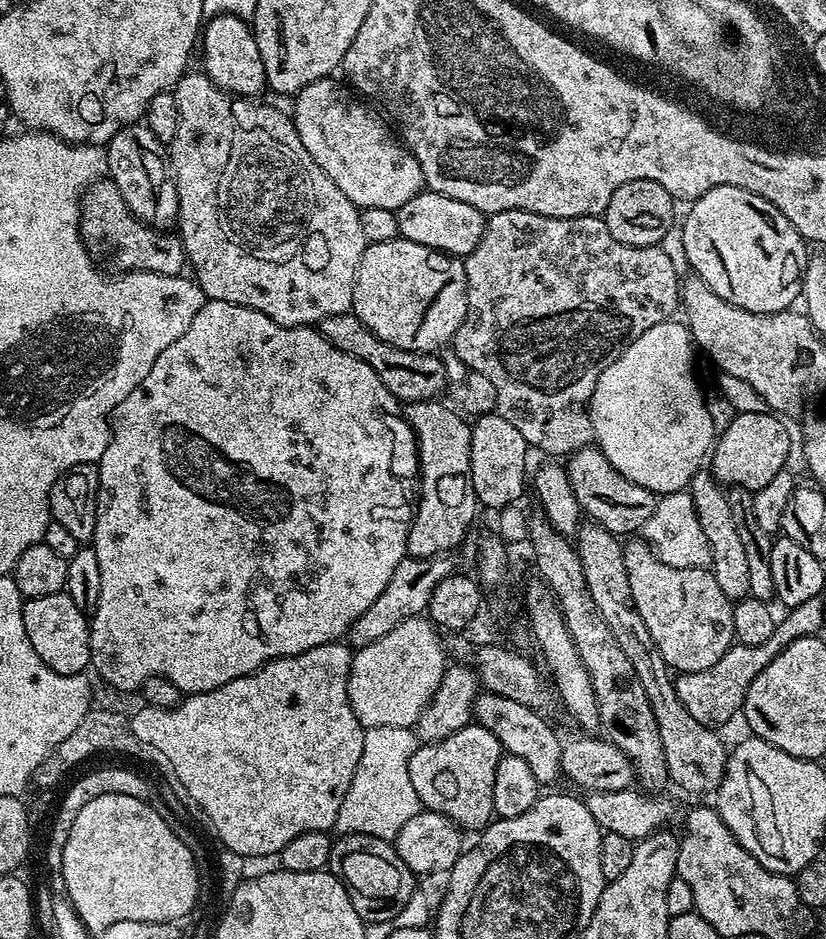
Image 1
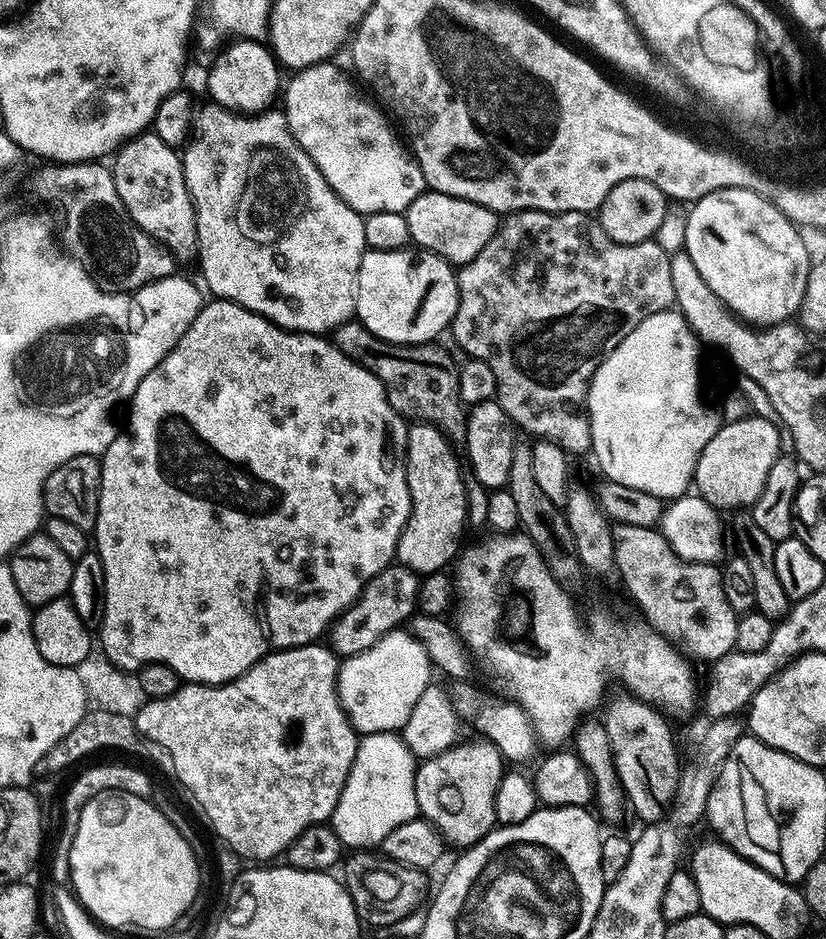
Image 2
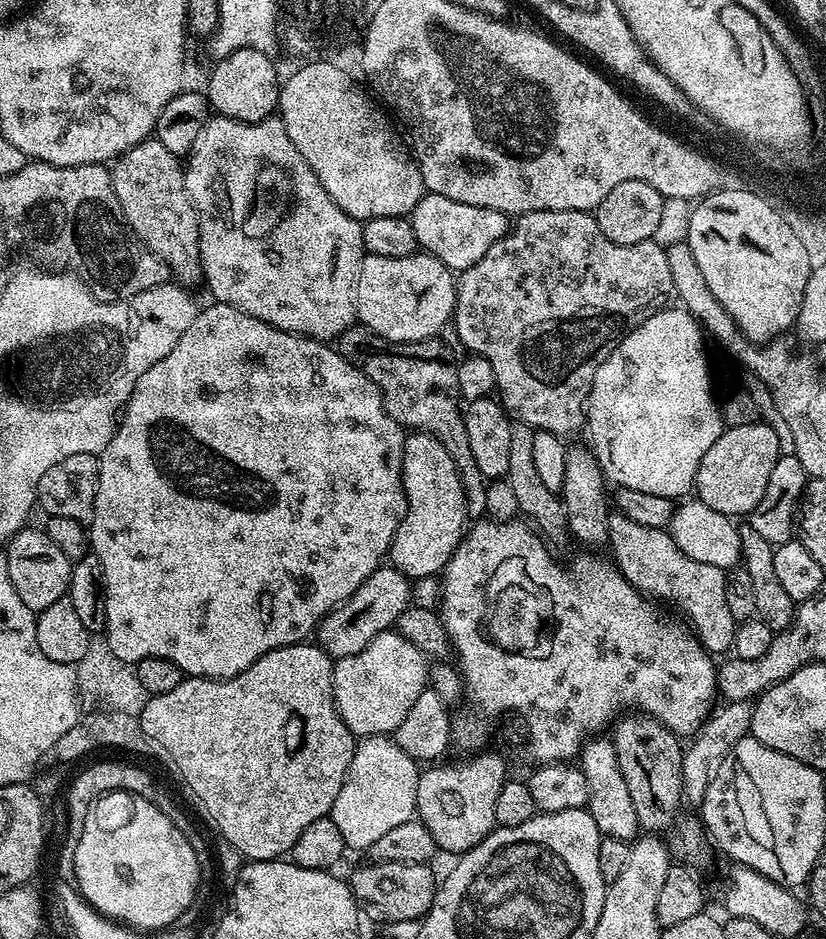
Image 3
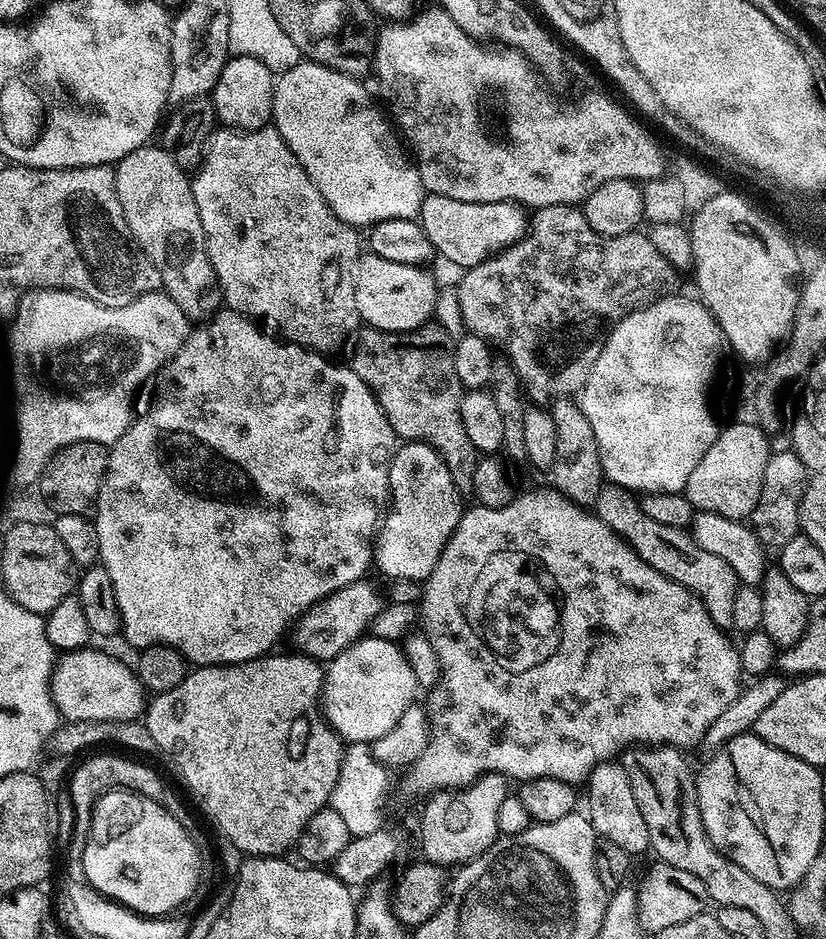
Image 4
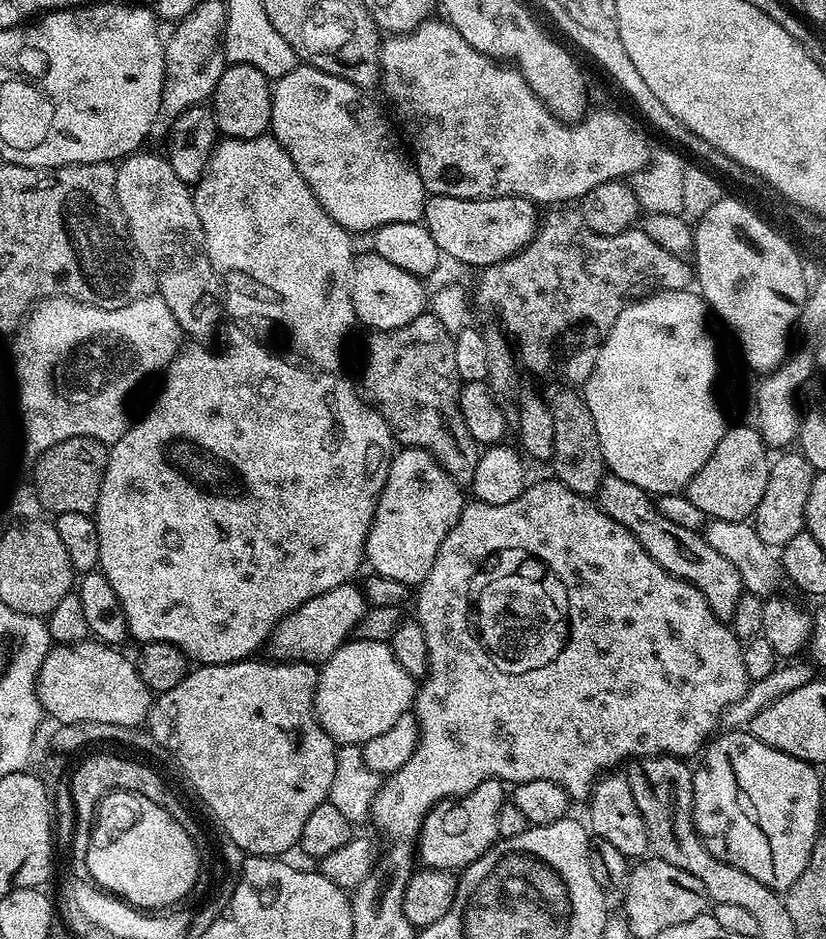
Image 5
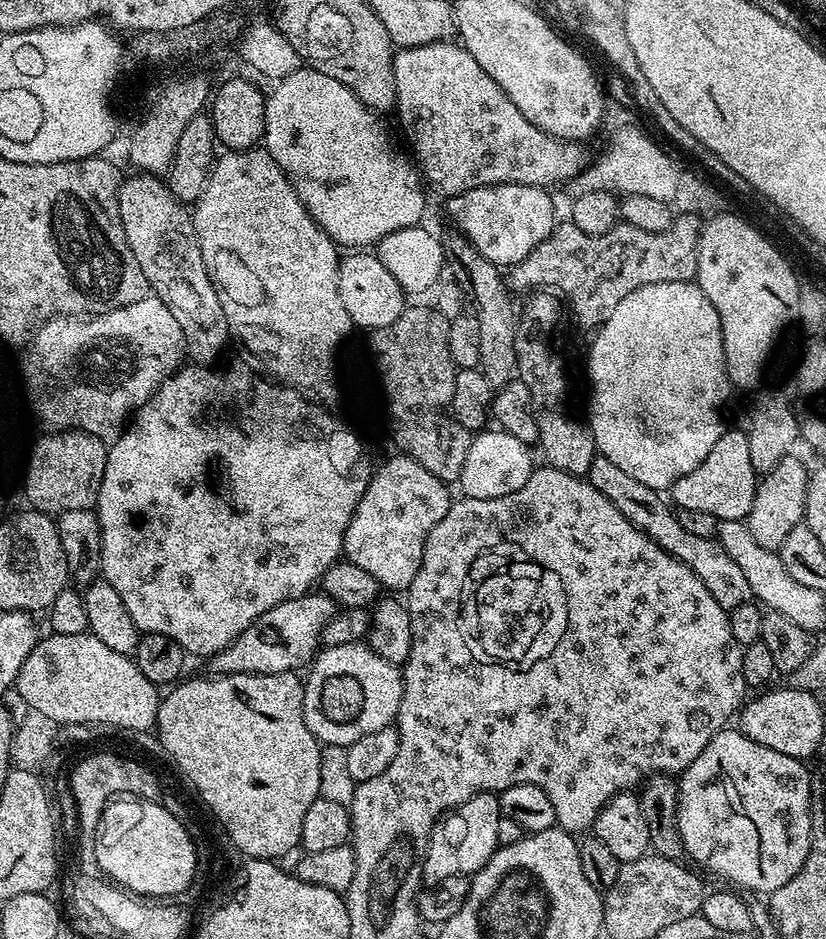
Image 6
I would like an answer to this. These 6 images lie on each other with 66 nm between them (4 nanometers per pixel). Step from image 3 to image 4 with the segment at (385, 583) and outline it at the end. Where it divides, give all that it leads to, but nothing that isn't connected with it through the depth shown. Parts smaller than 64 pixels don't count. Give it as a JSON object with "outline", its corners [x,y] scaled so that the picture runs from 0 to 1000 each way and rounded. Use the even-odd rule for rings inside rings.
{"outline":[[[446,616],[431,618],[424,624],[400,633],[395,638],[386,639],[370,655],[358,661],[356,674],[358,673],[360,688],[357,689],[378,703],[396,705],[409,701],[414,692],[442,681],[447,672],[444,669],[449,665],[452,668],[459,661],[460,652],[467,644],[466,636],[465,638],[460,636],[459,628],[448,619]]]}

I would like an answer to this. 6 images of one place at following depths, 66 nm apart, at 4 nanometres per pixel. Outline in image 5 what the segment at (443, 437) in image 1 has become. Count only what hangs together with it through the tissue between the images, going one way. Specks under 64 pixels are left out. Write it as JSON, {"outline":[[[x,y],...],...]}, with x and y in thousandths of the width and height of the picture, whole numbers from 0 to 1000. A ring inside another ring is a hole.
{"outline":[[[485,476],[483,480],[476,485],[470,491],[470,508],[465,514],[465,521],[460,523],[460,530],[455,535],[455,545],[450,548],[450,559],[446,565],[446,572],[441,578],[441,590],[444,600],[450,600],[449,608],[467,616],[477,616],[477,620],[492,620],[496,624],[506,624],[516,616],[516,611],[521,611],[521,603],[525,603],[525,594],[530,594],[533,589],[533,579],[540,573],[540,569],[550,560],[550,556],[557,550],[557,545],[562,542],[564,529],[561,528],[558,517],[550,513],[550,509],[545,509],[545,505],[540,505],[540,501],[535,501],[535,496],[529,492],[528,487],[522,486],[516,479],[510,477]]]}

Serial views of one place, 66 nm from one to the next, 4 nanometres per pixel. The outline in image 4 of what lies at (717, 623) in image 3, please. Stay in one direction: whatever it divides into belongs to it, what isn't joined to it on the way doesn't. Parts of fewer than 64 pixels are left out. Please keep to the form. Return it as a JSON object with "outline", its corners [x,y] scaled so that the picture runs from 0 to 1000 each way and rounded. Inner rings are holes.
{"outline":[[[731,519],[722,532],[719,545],[729,556],[734,556],[734,560],[742,562],[760,578],[778,601],[785,601],[797,611],[809,613],[840,632],[852,643],[868,669],[886,669],[889,633],[893,619],[884,599],[869,594],[869,590],[858,590],[850,586],[829,563],[801,560],[801,556],[792,556],[792,552],[782,552],[782,547],[775,541],[774,531],[759,520]]]}

